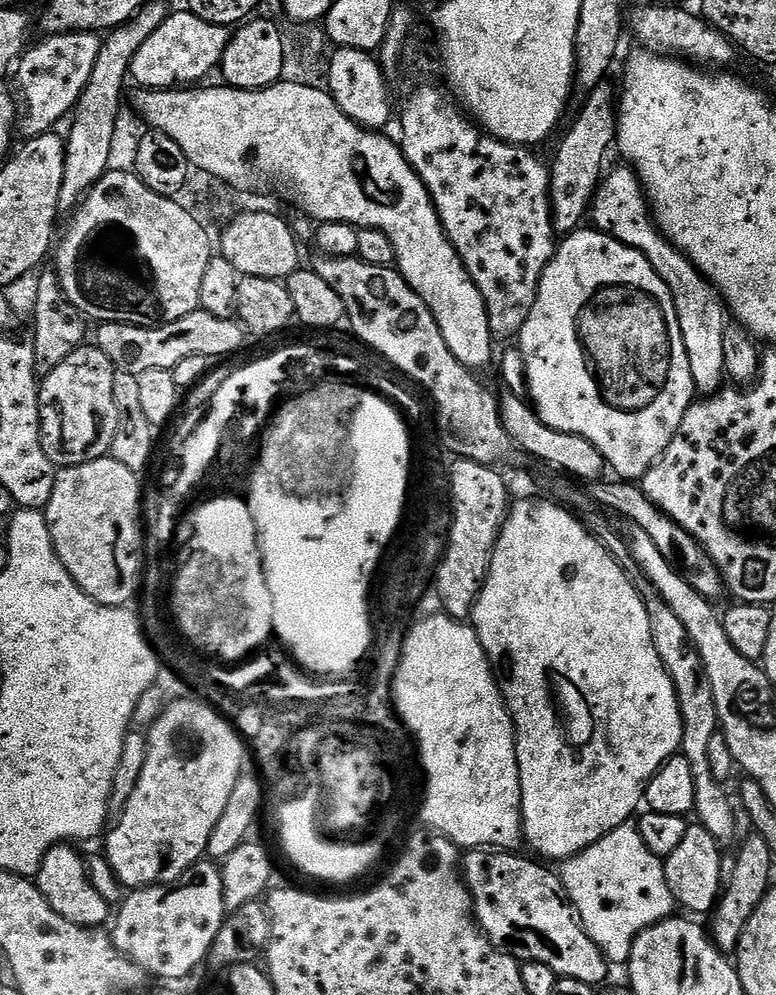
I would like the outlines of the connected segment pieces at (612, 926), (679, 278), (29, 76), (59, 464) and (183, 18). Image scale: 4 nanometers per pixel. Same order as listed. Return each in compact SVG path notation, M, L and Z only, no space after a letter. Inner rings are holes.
M635 823L618 826L585 852L563 861L558 875L580 924L600 947L609 965L627 965L636 937L673 915L674 901L666 882L664 860L642 842L642 834Z
M620 166L601 179L592 198L590 209L591 227L598 232L606 232L618 242L638 250L658 270L662 282L672 291L674 310L678 314L678 326L686 346L686 358L690 358L690 374L696 383L697 393L719 392L726 380L722 342L726 327L726 305L720 293L700 271L679 252L656 227L648 197L644 195L644 185L636 177L631 167Z
M67 32L64 35L54 35L43 37L42 42L38 43L36 46L31 45L22 55L20 60L17 61L17 64L14 68L14 76L16 72L16 88L14 87L14 96L18 101L18 132L21 137L31 138L33 136L41 136L43 132L53 131L57 126L56 123L59 122L60 119L63 118L64 115L67 117L69 113L75 109L77 101L80 100L81 94L84 93L85 86L87 82L90 80L90 73L94 68L94 62L97 61L97 56L100 53L100 45L102 43L101 37L97 33L90 32Z
M81 346L39 381L42 450L46 450L46 458L57 469L85 464L111 453L114 429L118 426L118 410L114 406L115 373L116 367L100 348Z
M173 11L138 46L138 54L132 59L131 79L142 88L175 88L177 86L192 86L203 76L215 73L220 67L220 59L228 45L230 32L223 24L211 24L198 18L193 12Z

